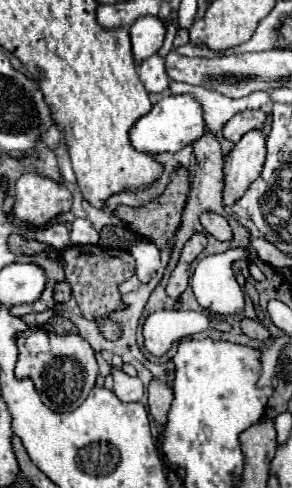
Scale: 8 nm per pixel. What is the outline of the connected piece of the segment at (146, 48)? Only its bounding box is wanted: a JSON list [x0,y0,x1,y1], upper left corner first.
[129,16,167,64]

